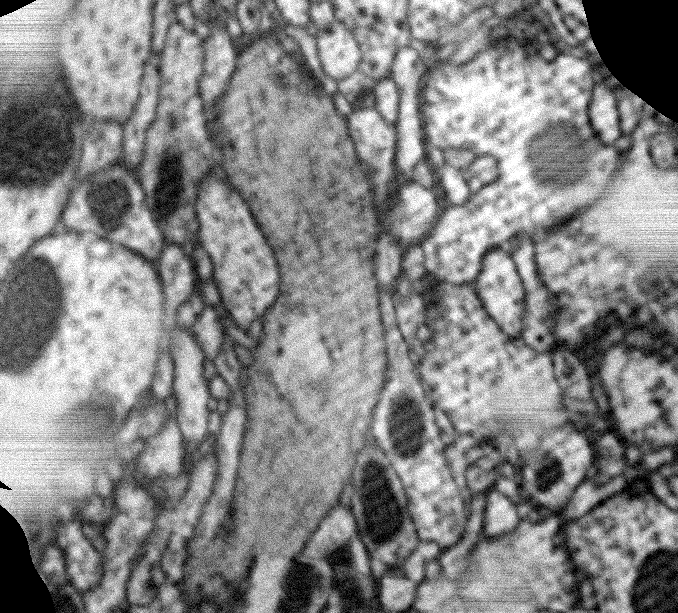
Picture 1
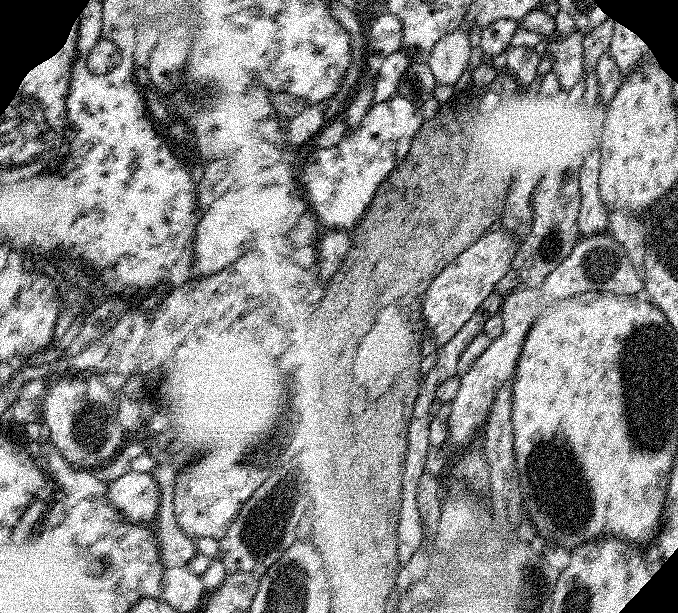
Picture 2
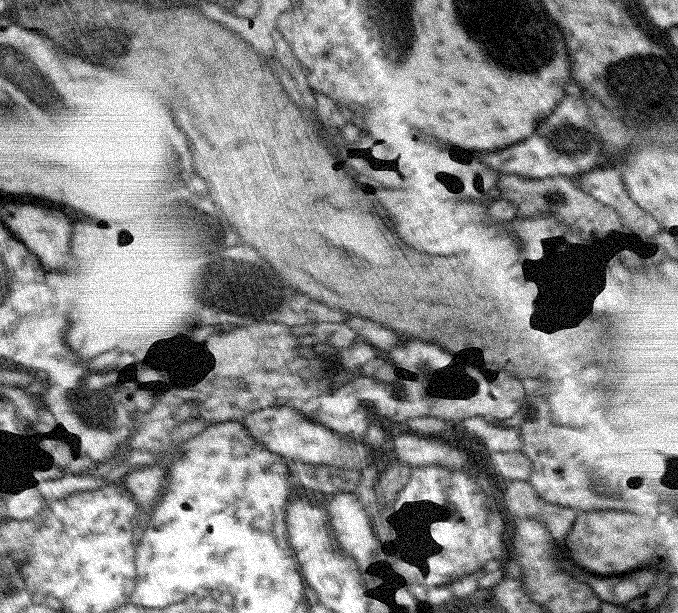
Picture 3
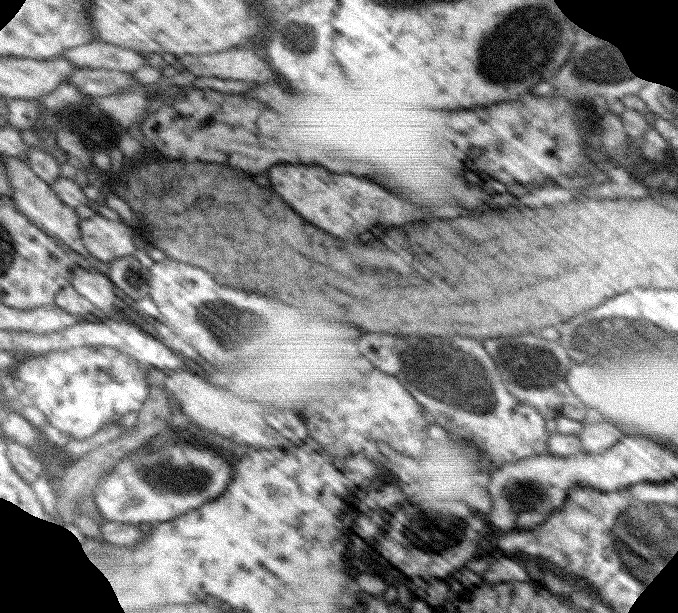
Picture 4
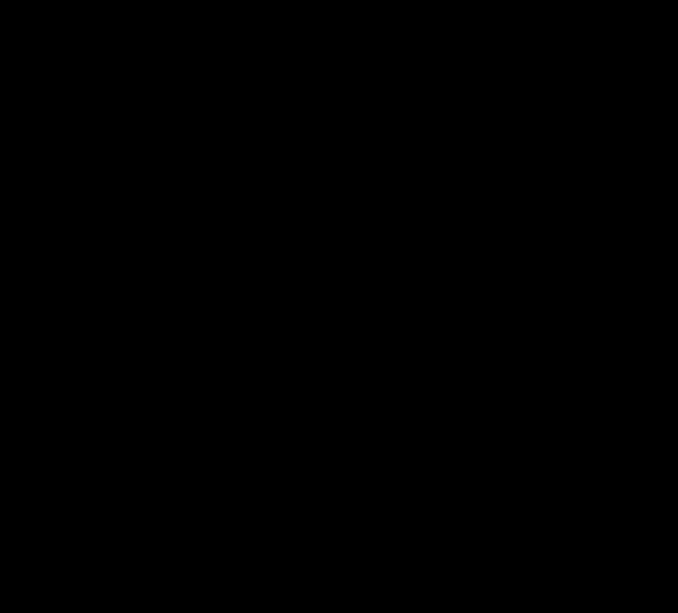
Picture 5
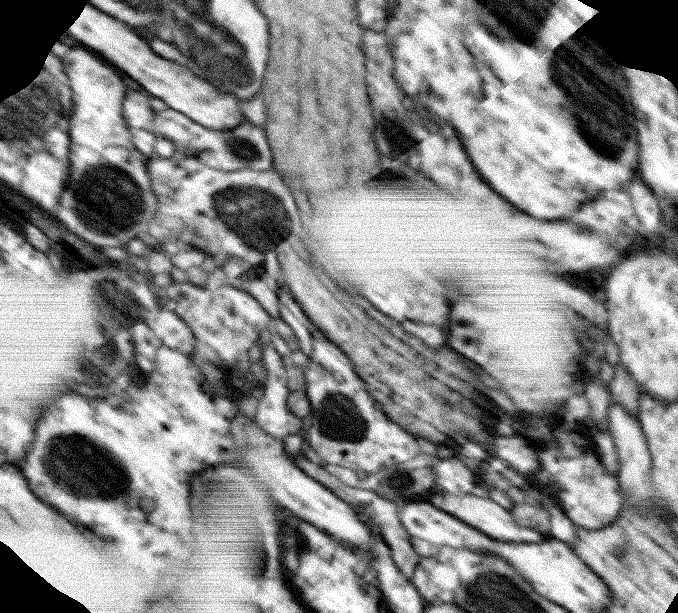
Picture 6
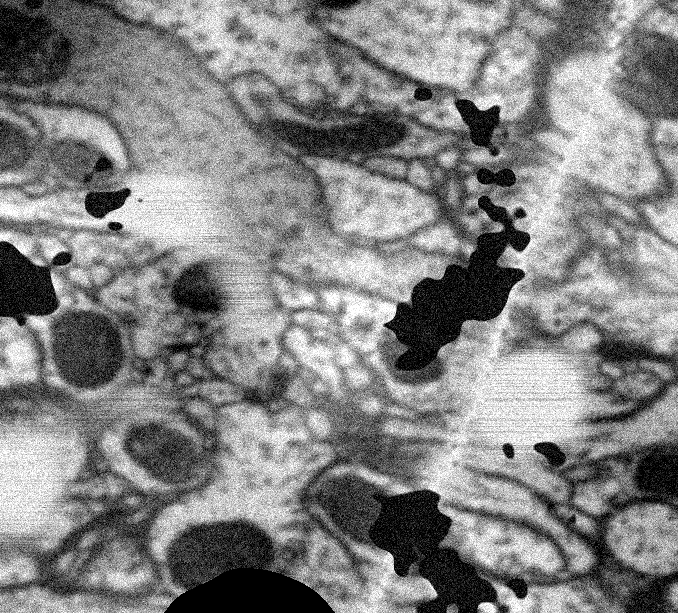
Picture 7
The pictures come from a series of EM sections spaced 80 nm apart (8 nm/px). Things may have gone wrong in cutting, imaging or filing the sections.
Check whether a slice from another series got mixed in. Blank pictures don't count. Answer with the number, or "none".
none

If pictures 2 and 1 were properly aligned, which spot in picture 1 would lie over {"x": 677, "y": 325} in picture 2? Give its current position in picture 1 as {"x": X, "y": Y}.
{"x": 13, "y": 258}

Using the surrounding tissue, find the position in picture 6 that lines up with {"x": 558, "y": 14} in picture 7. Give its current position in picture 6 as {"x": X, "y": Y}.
{"x": 670, "y": 197}

